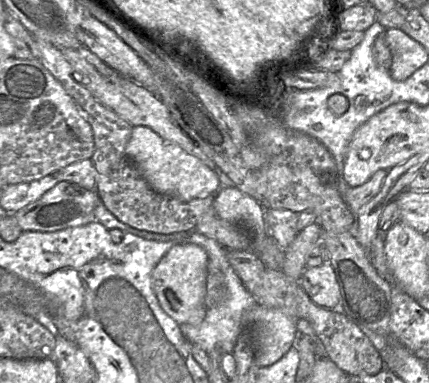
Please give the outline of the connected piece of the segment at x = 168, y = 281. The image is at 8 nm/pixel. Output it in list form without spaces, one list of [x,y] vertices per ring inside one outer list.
[[[176,244],[160,259],[152,272],[152,287],[160,306],[179,325],[197,325],[205,318],[208,265],[209,256],[203,247]]]

